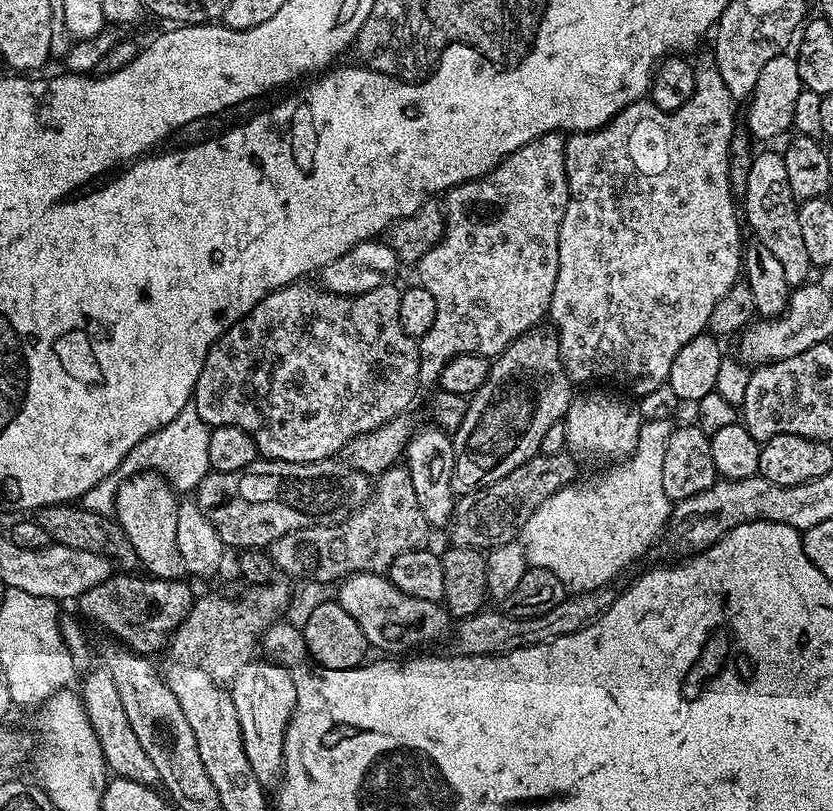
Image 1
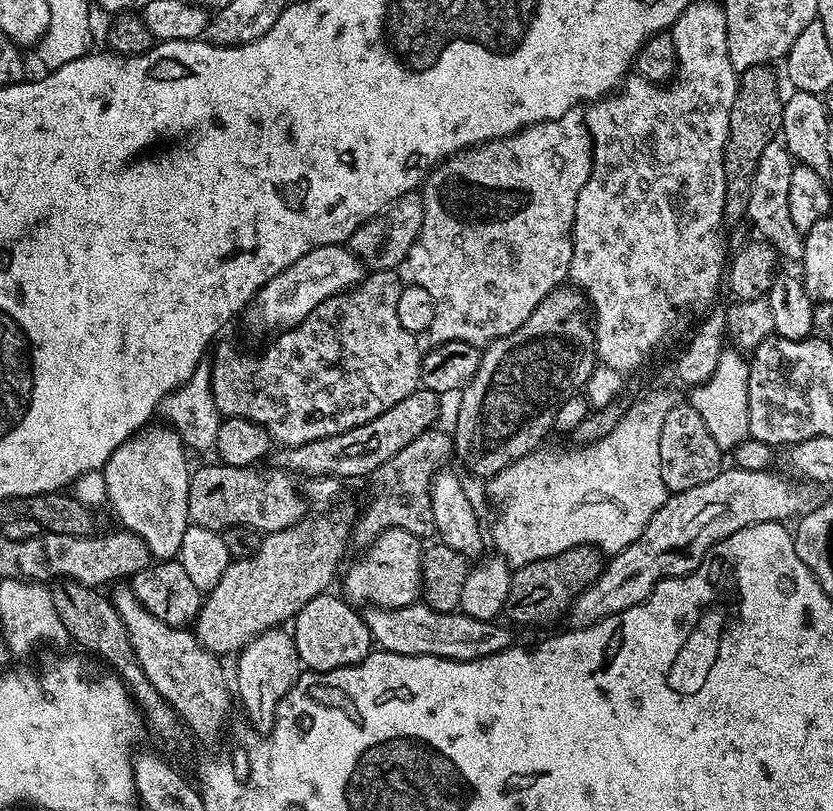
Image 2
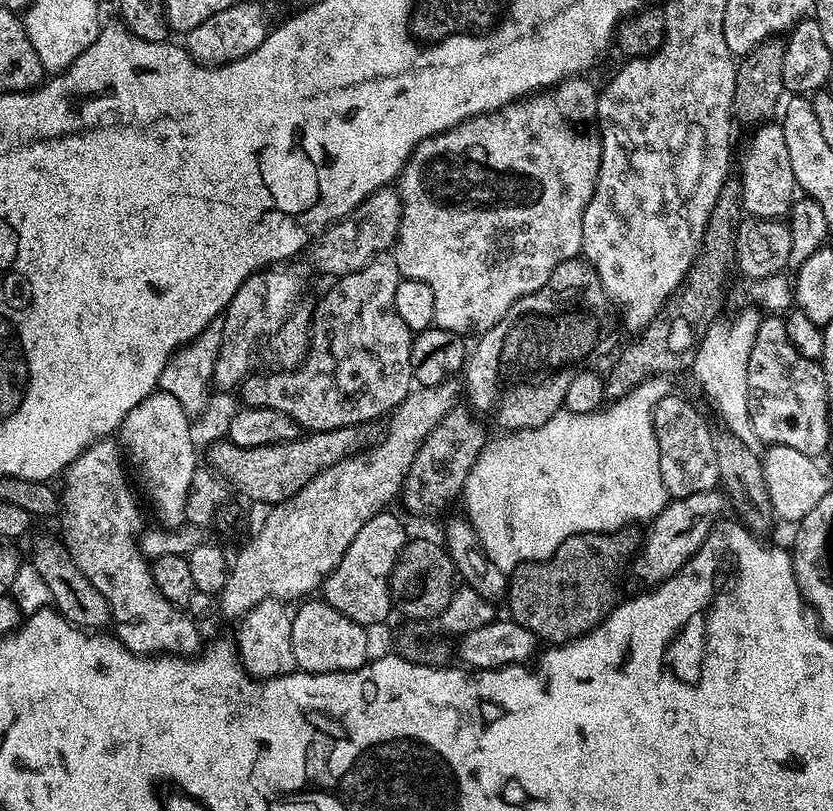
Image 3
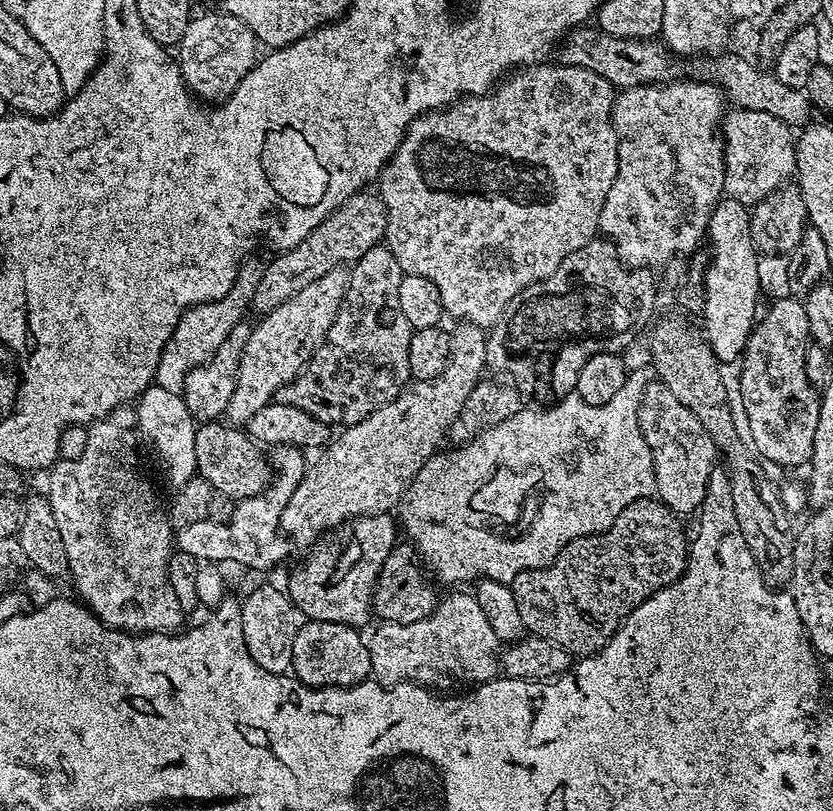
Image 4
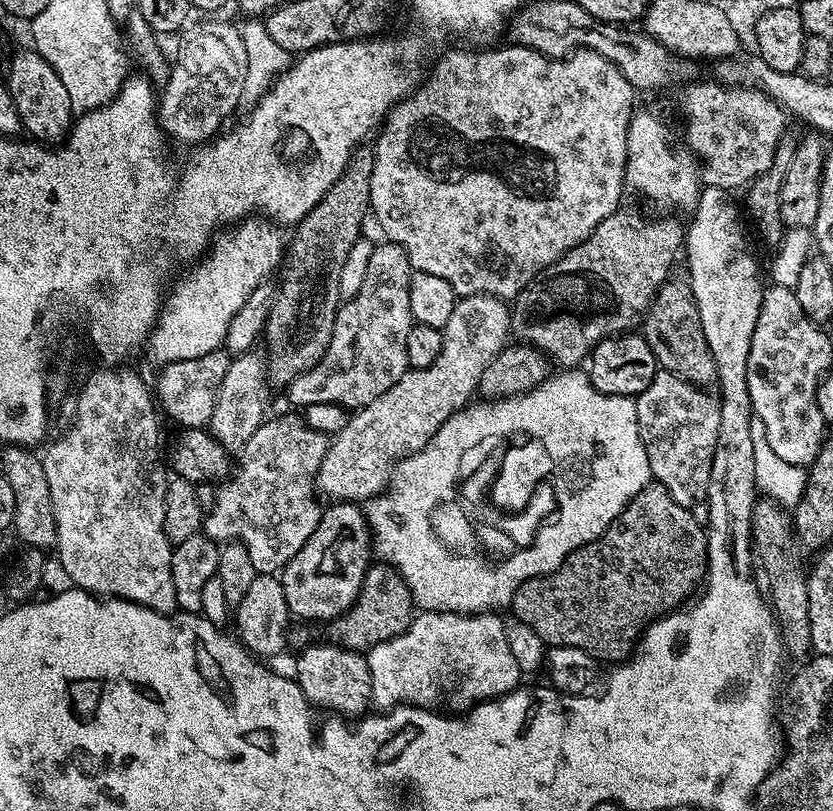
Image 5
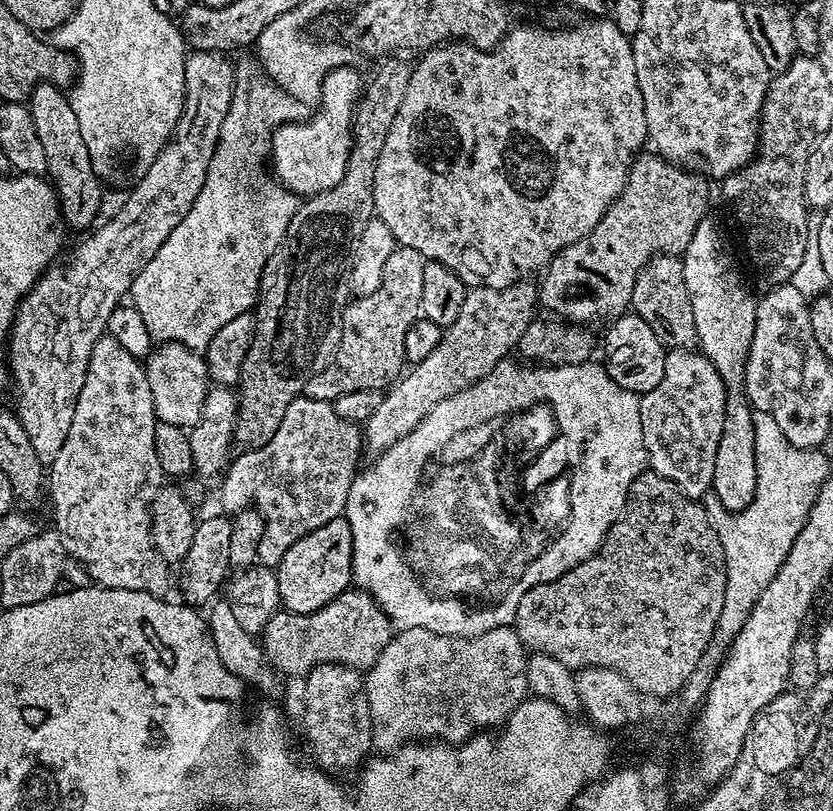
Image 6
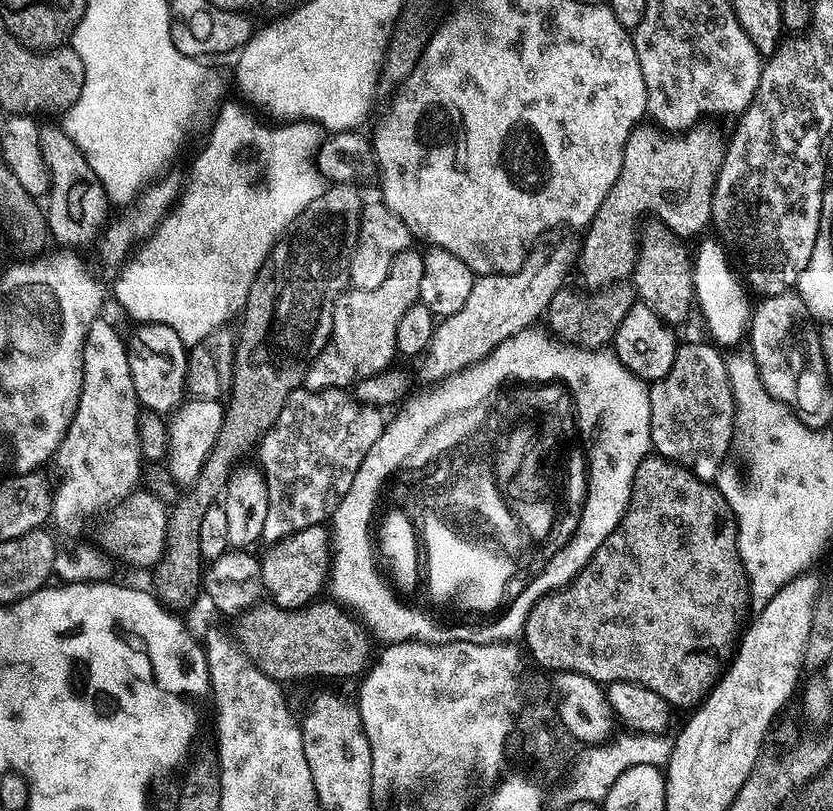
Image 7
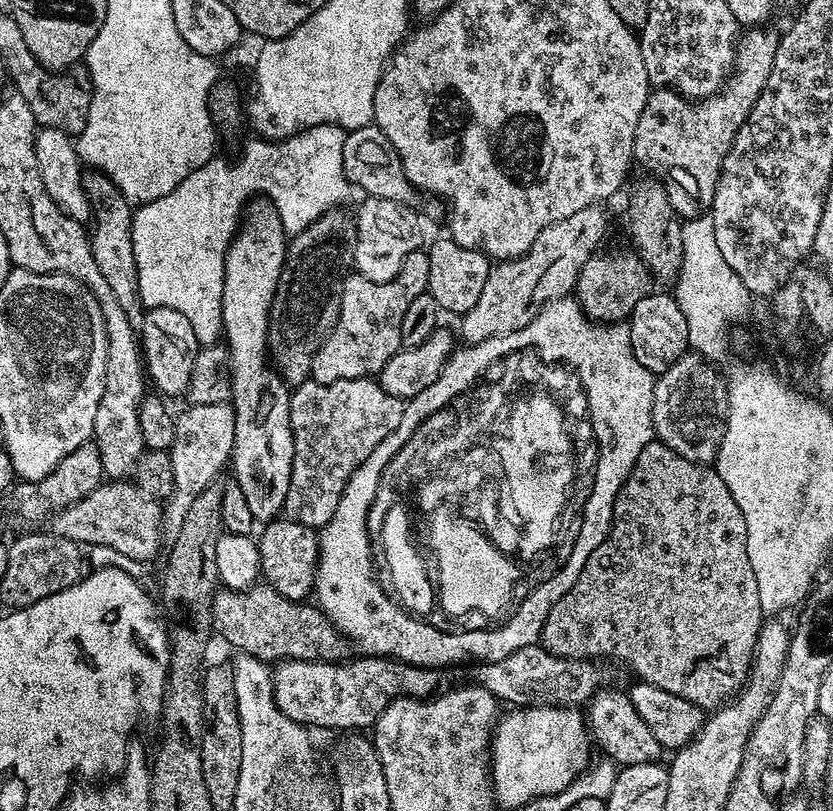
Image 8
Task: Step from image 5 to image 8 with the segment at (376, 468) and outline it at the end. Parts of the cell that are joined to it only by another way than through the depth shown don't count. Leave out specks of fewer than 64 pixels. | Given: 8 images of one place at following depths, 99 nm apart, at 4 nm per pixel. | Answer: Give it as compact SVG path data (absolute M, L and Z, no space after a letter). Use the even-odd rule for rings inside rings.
M603 207L583 208L578 210L578 214L563 216L558 222L554 222L549 228L542 230L542 234L538 234L538 238L534 238L530 250L526 250L514 260L501 260L493 263L489 267L486 286L482 286L482 294L479 295L478 302L474 302L470 311L463 313L461 320L464 321L460 324L460 332L458 328L459 339L461 336L465 340L463 343L471 346L481 344L483 340L489 340L495 336L505 336L511 332L517 332L525 328L545 304L551 300L567 297L575 289L576 279L582 266L599 249L596 247L599 246L600 239L603 238L604 231L608 228L608 216L600 208Z

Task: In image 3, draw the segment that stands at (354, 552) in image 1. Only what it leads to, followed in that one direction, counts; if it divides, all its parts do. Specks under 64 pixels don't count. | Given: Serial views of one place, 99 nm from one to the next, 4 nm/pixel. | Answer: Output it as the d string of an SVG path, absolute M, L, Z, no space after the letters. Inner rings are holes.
M453 410L446 413L442 422L424 440L410 466L408 477L404 479L402 501L406 511L424 516L427 512L438 511L447 500L455 496L457 499L463 493L464 483L472 472L474 462L489 443L483 426L471 411Z

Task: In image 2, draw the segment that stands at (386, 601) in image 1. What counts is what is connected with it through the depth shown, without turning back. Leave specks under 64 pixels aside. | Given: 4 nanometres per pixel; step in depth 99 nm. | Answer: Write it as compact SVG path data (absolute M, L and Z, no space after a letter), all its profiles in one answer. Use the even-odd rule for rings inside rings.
M417 602L401 608L373 608L365 607L362 612L366 626L370 630L373 641L383 651L402 654L403 656L441 656L447 660L477 660L486 658L490 654L498 654L502 650L513 647L513 629L503 628L496 620L479 620L459 610L454 612L439 612L430 605Z

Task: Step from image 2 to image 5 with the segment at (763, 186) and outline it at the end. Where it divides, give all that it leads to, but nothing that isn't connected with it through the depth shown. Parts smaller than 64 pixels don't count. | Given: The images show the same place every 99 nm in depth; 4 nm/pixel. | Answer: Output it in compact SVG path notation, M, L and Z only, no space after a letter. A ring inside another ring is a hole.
M712 78L702 80L689 83L680 96L687 151L698 158L707 187L743 189L776 164L776 151L785 139L786 113L758 88L729 86Z

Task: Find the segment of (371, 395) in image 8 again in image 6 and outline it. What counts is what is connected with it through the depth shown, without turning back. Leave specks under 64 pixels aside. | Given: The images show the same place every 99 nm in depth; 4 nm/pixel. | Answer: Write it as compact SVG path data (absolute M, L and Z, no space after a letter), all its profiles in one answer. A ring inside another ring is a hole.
M301 394L290 402L290 406L286 406L282 422L278 422L274 434L266 443L255 450L241 451L241 456L227 465L222 476L224 481L220 484L223 511L235 514L249 505L254 506L264 520L264 532L258 547L266 559L275 561L278 553L286 551L295 540L342 515L346 494L350 494L352 480L358 471L356 463L360 460L360 448L362 452L362 428L357 421L340 418L327 400L311 400Z

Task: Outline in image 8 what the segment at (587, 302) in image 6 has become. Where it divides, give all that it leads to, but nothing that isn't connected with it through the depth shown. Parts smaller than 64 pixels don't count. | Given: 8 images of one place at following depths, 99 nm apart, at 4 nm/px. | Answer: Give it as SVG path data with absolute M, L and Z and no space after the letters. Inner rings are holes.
M752 26L748 32L736 41L736 62L724 81L721 91L713 96L703 96L701 100L688 99L673 92L670 88L658 88L648 93L648 101L642 110L642 118L638 118L638 126L634 130L634 146L632 159L645 168L645 173L659 178L668 189L668 201L677 217L695 218L707 213L712 206L714 190L718 186L718 178L722 170L722 162L738 134L738 130L750 118L750 110L754 110L754 102L758 102L758 94L766 86L770 78L770 70L774 66L776 51L780 45L781 33L771 32L768 26Z

